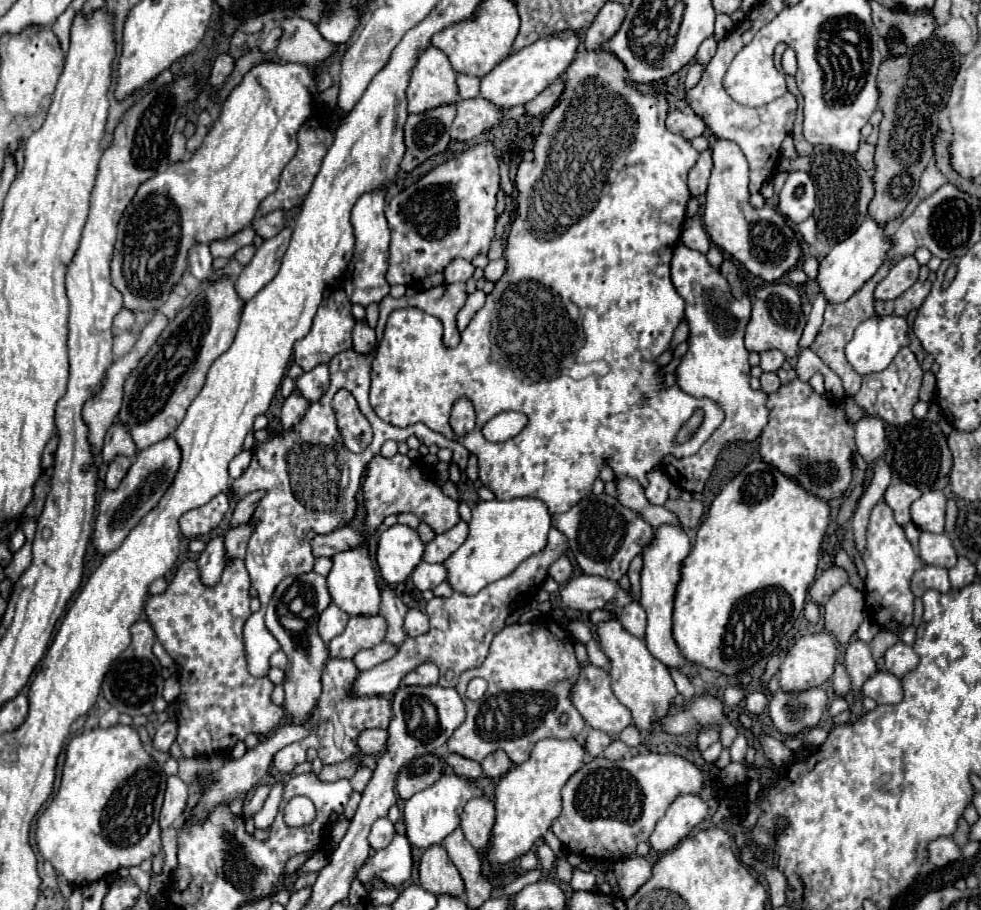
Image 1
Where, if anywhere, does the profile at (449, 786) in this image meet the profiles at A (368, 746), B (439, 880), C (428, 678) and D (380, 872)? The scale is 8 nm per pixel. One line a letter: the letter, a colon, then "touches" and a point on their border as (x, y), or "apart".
A: apart
B: touches (430, 845)
C: apart
D: touches (407, 839)

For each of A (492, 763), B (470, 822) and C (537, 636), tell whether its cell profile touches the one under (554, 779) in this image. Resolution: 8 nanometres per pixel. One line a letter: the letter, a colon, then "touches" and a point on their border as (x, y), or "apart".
A: touches (506, 771)
B: touches (491, 826)
C: touches (541, 740)

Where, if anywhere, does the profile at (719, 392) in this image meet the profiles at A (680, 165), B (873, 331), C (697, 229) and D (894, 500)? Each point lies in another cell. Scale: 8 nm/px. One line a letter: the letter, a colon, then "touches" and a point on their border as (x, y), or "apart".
A: touches (713, 432)
B: apart
C: touches (694, 249)
D: apart

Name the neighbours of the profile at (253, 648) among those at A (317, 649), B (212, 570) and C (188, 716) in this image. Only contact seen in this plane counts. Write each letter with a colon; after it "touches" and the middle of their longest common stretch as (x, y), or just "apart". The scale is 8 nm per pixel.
A: touches (268, 628)
B: apart
C: touches (244, 651)

